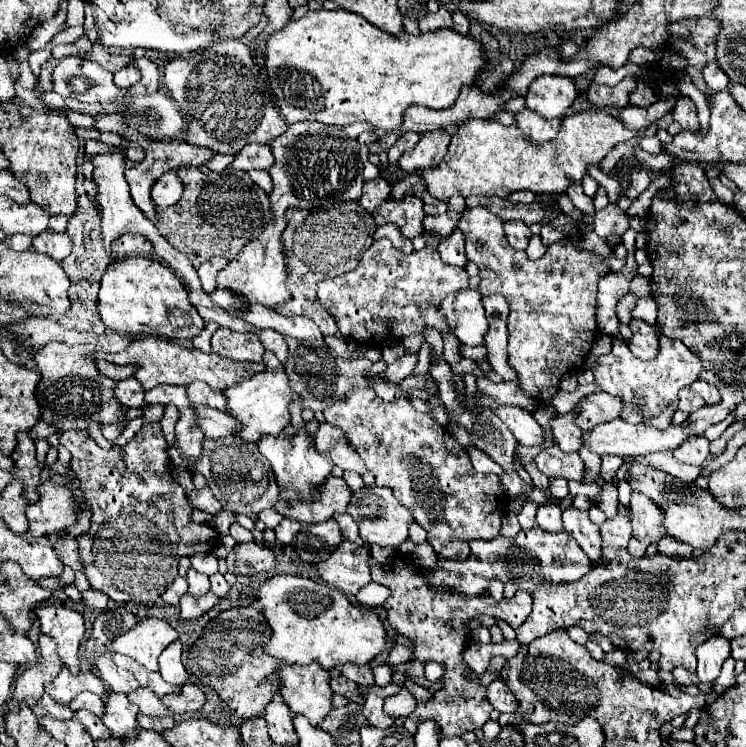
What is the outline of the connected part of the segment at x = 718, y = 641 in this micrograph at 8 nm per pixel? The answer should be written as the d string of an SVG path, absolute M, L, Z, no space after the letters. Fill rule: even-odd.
M712 636L696 648L698 668L696 676L700 682L714 682L720 676L724 660L730 656L730 640L722 636Z

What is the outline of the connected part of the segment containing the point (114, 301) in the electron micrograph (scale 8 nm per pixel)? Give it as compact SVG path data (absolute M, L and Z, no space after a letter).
M126 258L108 266L100 280L98 314L106 328L130 336L192 340L204 328L204 320L190 304L182 280L168 266L152 258Z

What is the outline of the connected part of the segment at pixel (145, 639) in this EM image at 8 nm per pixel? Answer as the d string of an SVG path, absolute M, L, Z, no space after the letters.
M146 618L140 620L130 632L114 638L108 650L126 654L146 666L148 670L158 670L158 656L162 650L178 638L178 632L164 620Z

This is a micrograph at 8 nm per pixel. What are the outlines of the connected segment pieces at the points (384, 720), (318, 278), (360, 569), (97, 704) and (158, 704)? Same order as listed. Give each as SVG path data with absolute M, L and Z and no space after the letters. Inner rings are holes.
M388 684L386 688L380 688L380 686L372 686L372 688L362 688L362 696L364 696L364 704L362 704L362 712L364 716L368 718L368 722L376 728L388 728L394 724L394 718L386 716L382 706L384 706L384 700L392 694L398 692L398 684Z
M332 202L310 210L290 208L286 212L286 218L288 218L288 226L282 234L282 242L284 242L286 266L288 266L286 288L290 290L292 300L276 310L286 316L294 316L294 314L308 316L310 320L316 322L322 334L326 336L336 334L338 326L334 318L326 310L322 310L316 298L316 286L326 278L340 276L358 266L360 256L374 242L372 234L376 230L376 222L368 210L362 210L362 206L358 206L358 202Z
M344 540L328 560L318 564L318 574L328 586L334 586L342 594L358 594L362 586L370 582L370 548L356 546Z
M82 692L82 694L78 694L78 696L68 704L68 708L70 708L72 712L76 712L76 710L80 710L80 708L86 708L86 710L92 710L96 716L102 716L102 714L104 714L104 702L102 702L102 698L96 696L96 694L92 694L92 692Z
M138 688L138 690L132 692L132 698L130 701L136 702L140 706L140 712L148 714L148 716L168 716L168 708L162 704L162 700L152 692L152 690L146 690L146 688Z

